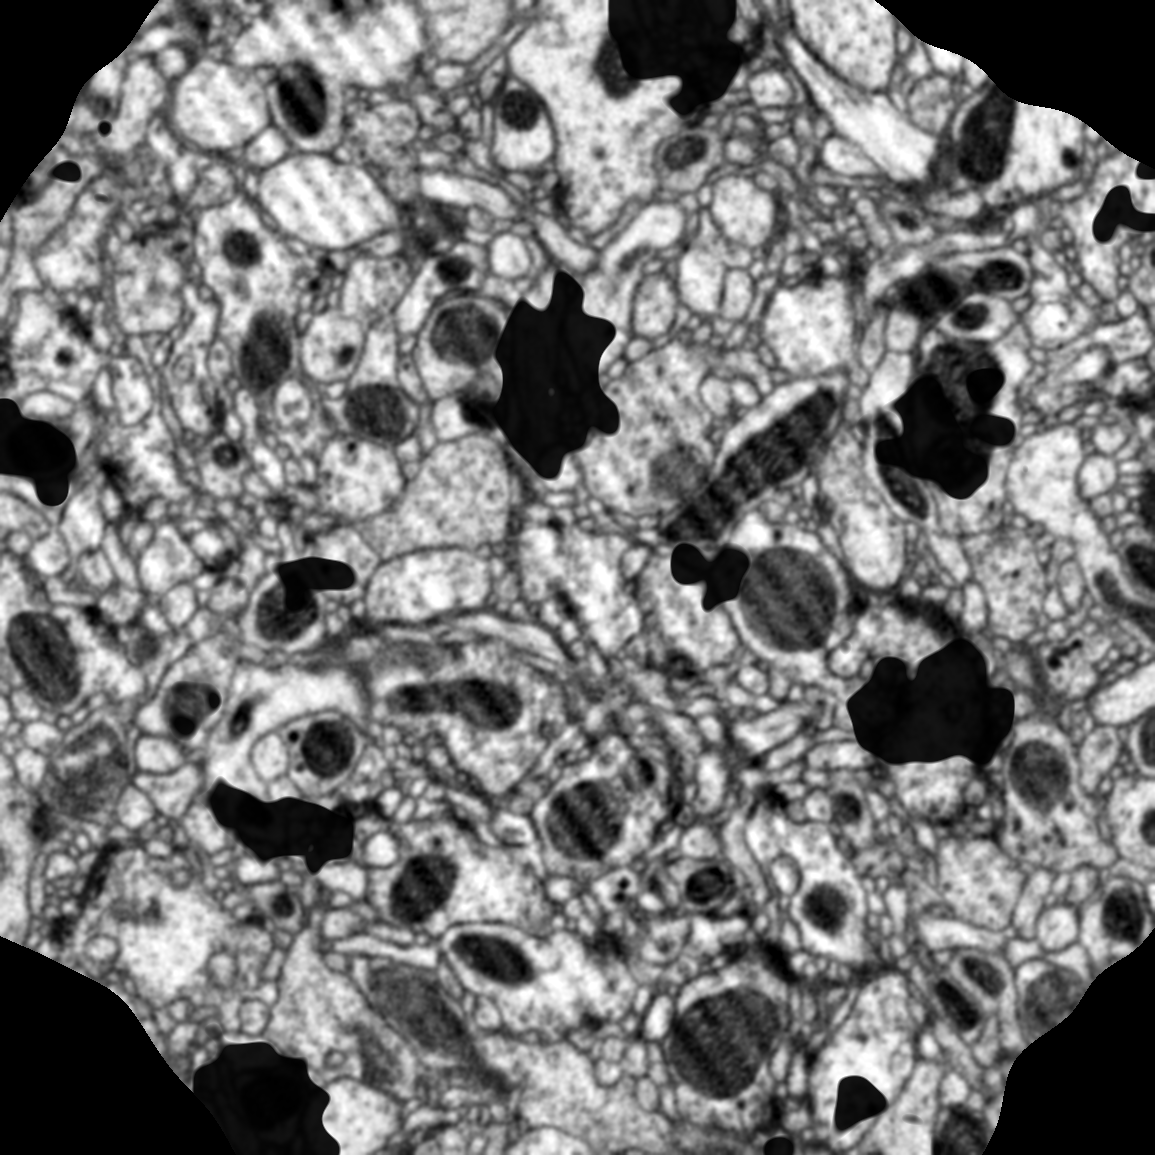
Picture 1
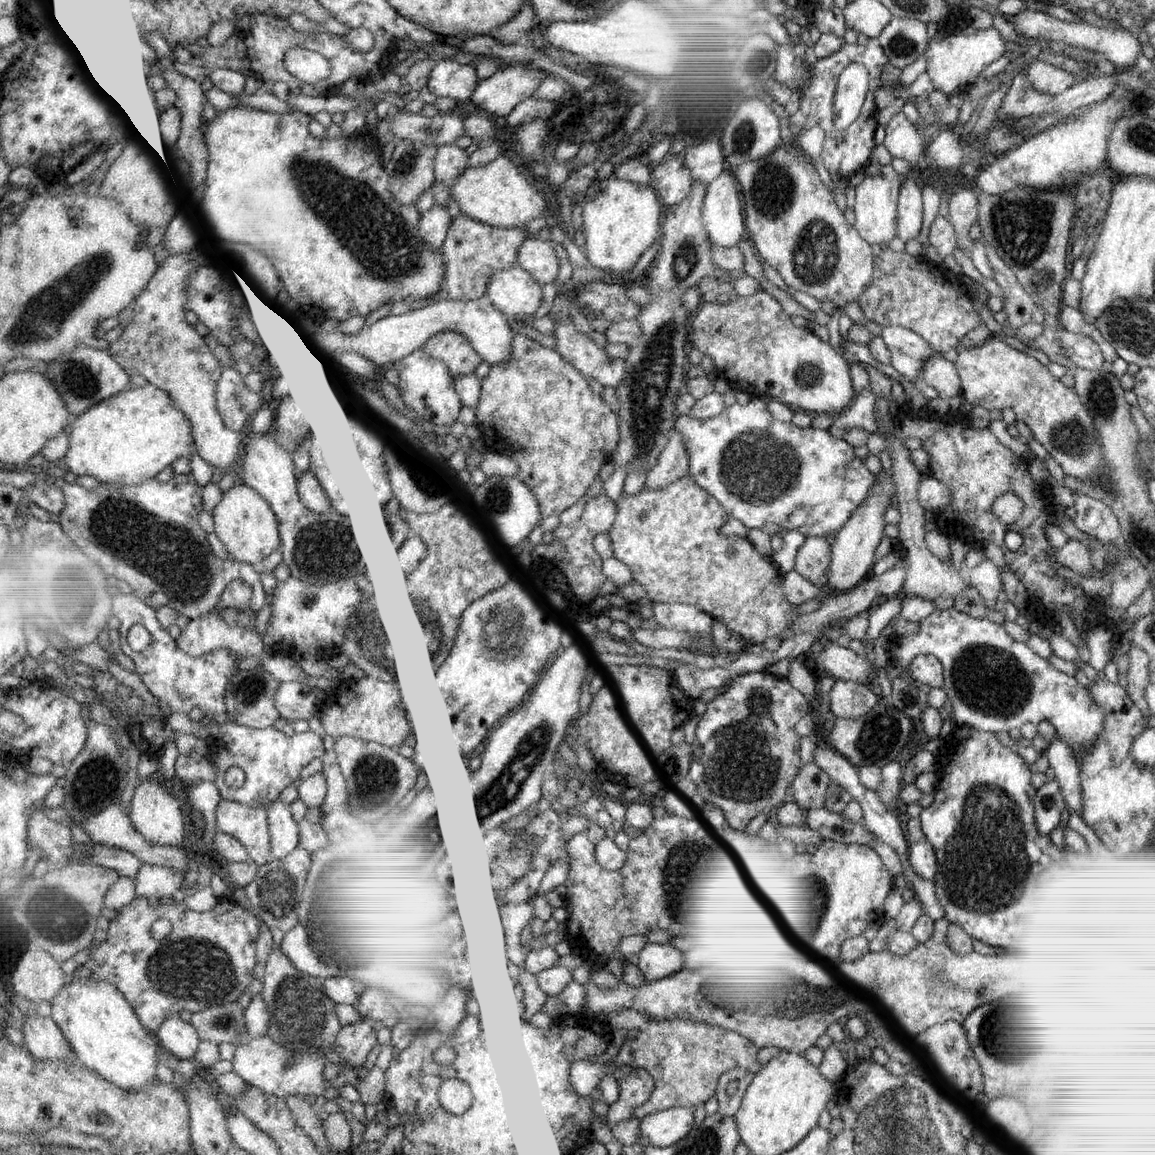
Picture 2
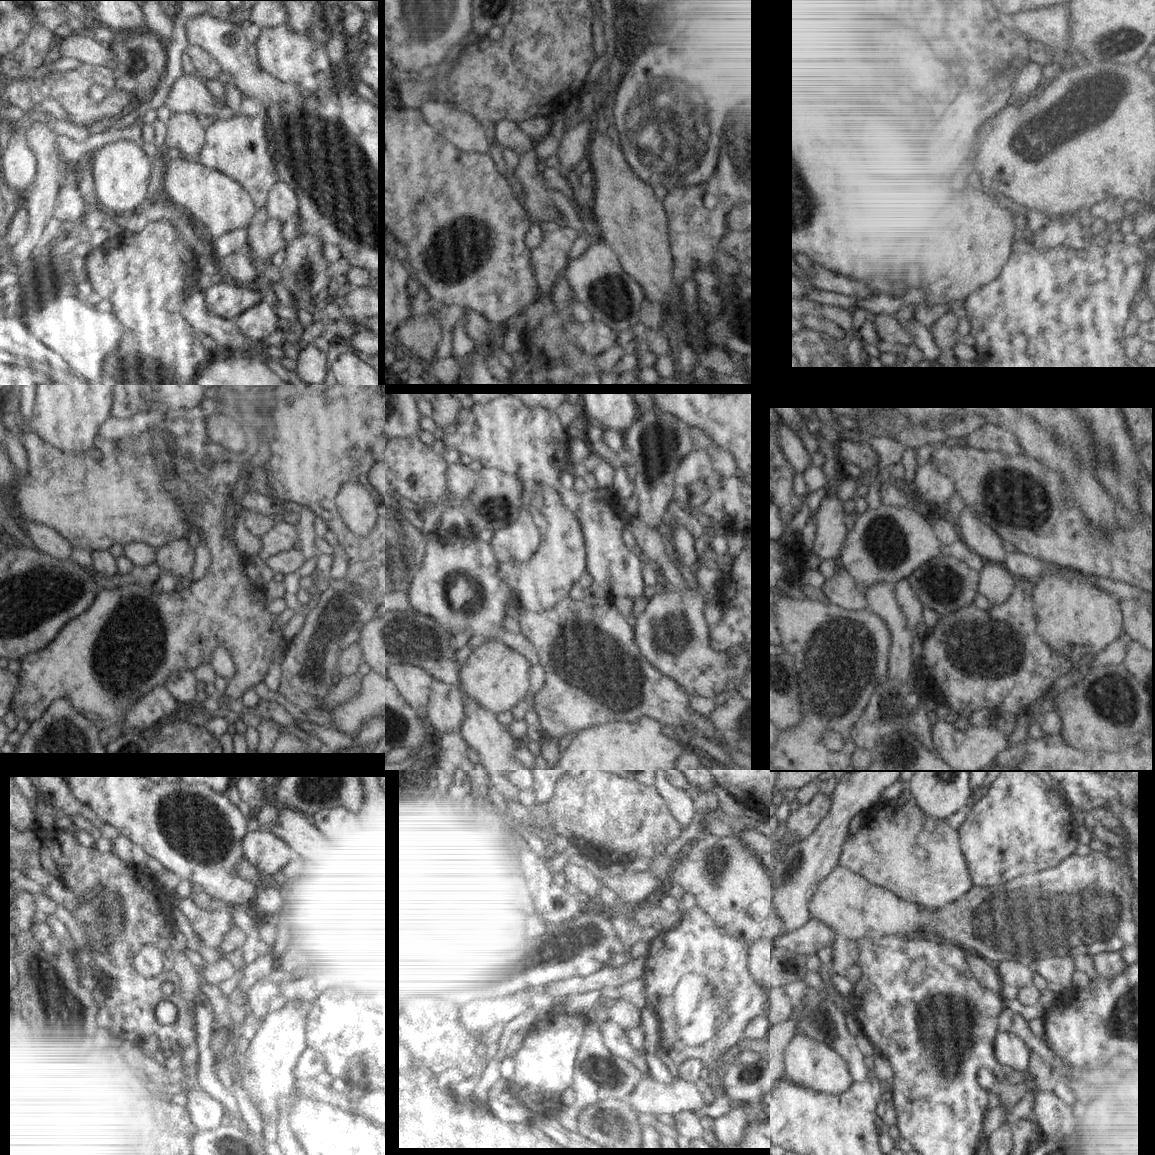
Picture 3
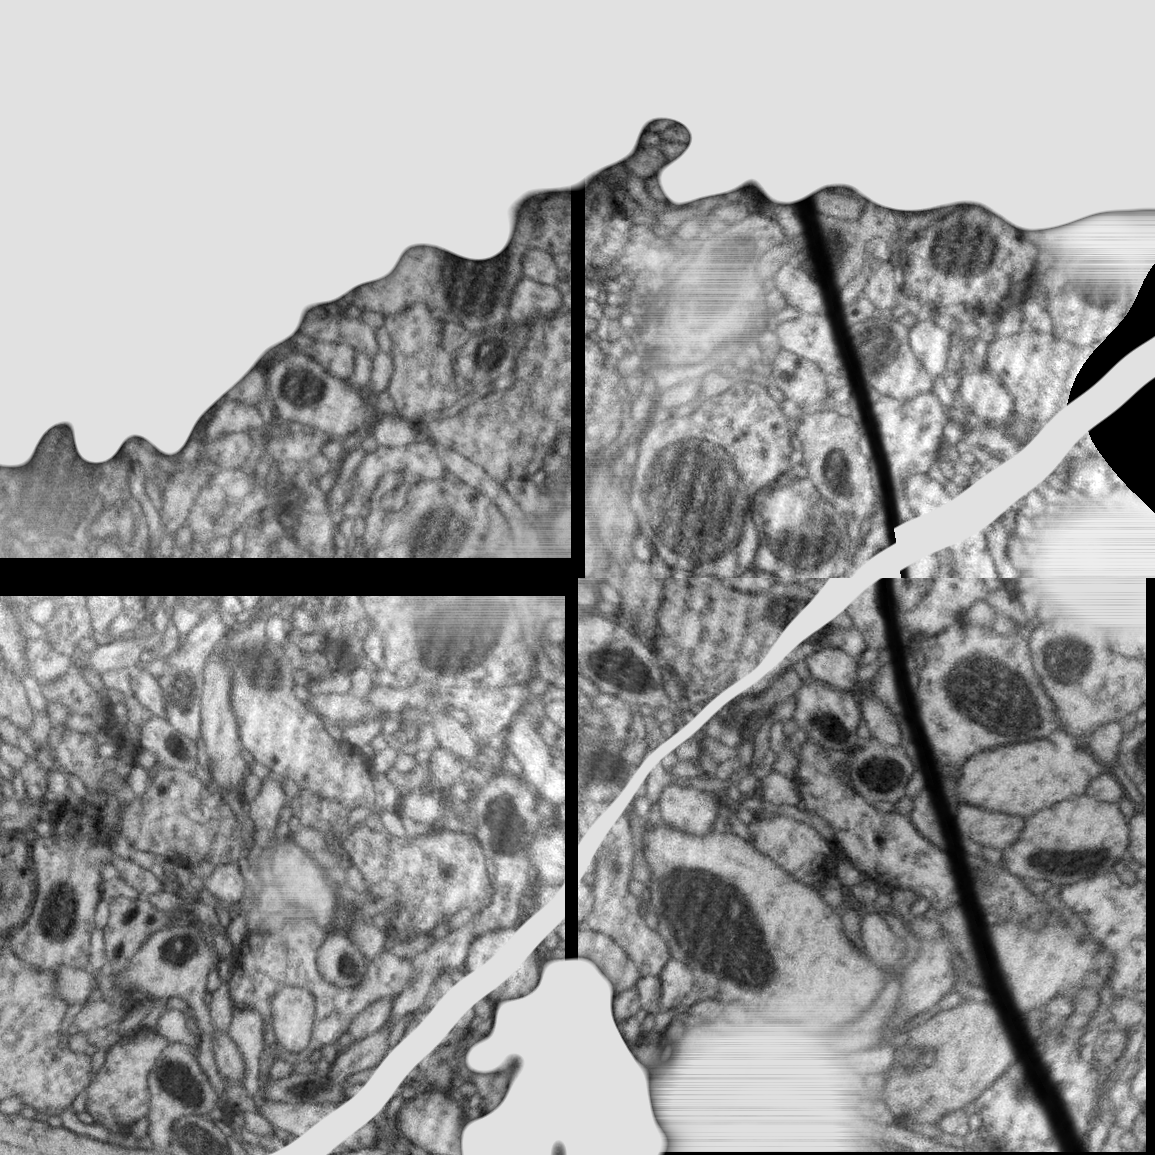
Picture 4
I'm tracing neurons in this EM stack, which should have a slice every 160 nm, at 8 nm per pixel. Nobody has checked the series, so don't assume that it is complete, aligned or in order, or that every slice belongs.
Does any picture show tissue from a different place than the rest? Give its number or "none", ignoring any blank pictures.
none

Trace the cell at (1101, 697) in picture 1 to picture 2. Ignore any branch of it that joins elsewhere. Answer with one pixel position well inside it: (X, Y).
(1125, 253)

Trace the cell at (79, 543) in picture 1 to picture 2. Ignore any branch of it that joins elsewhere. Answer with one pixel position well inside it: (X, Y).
(156, 813)

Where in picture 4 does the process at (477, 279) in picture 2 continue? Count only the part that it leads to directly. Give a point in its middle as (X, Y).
(616, 915)

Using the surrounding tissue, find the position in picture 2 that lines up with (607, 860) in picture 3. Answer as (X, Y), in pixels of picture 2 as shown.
(919, 253)

